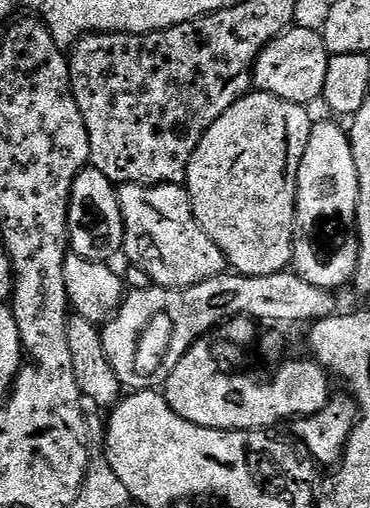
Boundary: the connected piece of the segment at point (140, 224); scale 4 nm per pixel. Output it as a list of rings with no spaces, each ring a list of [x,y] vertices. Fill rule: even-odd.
[[[124,184],[118,189],[118,194],[123,220],[127,223],[125,256],[151,275],[152,285],[161,288],[192,288],[228,271],[229,265],[217,242],[213,242],[197,222],[191,195],[187,193],[186,187],[177,184]]]

